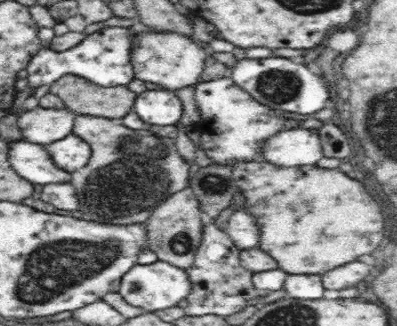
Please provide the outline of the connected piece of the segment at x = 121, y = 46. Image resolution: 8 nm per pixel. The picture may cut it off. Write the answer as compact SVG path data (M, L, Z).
M105 27L92 34L86 34L85 39L81 40L75 47L69 48L67 51L55 51L50 48L52 39L56 36L53 28L39 28L39 39L41 40L41 49L32 57L29 65L26 67L28 71L27 86L31 88L33 93L41 85L51 85L57 79L64 75L79 75L85 77L101 87L113 87L113 85L127 85L135 79L133 67L131 67L131 59L129 59L129 47L131 41L129 37L136 33L135 29L142 31L141 27L133 27L133 29L123 29L123 27Z

